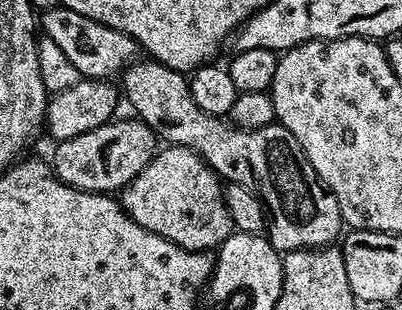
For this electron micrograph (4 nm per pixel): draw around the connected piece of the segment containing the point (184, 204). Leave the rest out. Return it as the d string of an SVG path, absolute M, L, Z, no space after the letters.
M168 145L157 150L146 169L142 169L142 173L138 173L138 177L123 188L122 206L125 213L142 225L142 229L150 229L150 233L158 233L158 237L166 237L166 241L174 241L174 245L187 251L211 252L227 241L234 231L232 218L224 204L224 187L220 176L205 163L203 157L188 147Z

